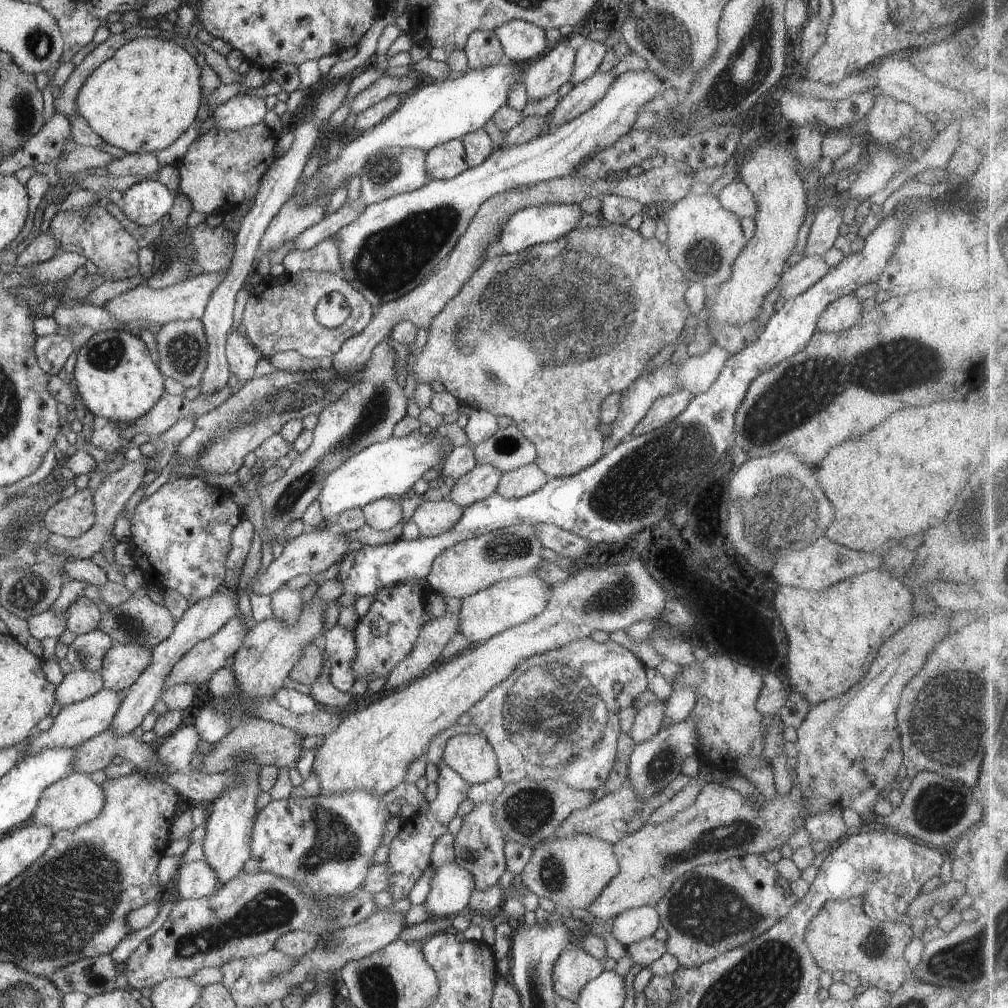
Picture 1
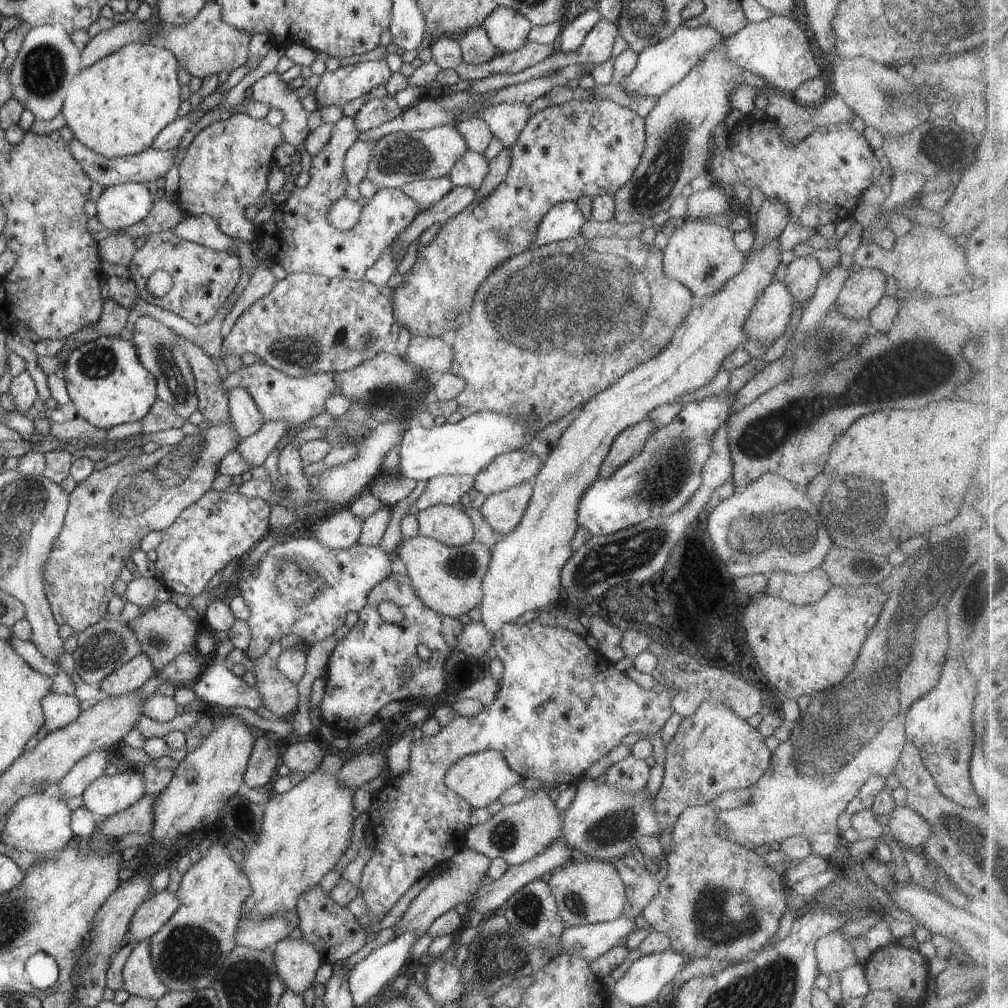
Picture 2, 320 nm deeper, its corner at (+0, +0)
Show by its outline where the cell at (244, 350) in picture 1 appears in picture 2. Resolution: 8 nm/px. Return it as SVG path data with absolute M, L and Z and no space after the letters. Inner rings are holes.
M230 389L229 400L230 422L237 430L240 439L256 434L263 425L263 416L255 405L253 398L244 389Z

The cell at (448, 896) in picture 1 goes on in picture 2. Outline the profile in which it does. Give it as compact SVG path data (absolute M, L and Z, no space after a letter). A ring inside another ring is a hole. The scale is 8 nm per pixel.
M414 931L405 932L371 950L362 962L351 969L347 981L354 1006L362 1006L376 998L382 988L407 967L410 952L417 940Z

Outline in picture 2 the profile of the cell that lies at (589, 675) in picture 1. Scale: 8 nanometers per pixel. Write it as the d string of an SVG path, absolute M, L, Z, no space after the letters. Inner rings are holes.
M538 621L526 622L526 624L517 624L509 622L503 624L495 633L493 646L496 650L498 658L502 661L504 667L504 673L502 678L498 681L499 688L496 694L496 699L482 709L480 714L473 717L461 717L456 715L454 720L449 725L441 728L435 736L421 737L416 740L412 740L410 749L410 758L408 770L404 774L398 774L398 776L390 777L386 780L384 786L372 794L371 805L367 809L367 815L369 816L368 826L372 830L374 838L374 854L370 860L364 866L361 876L361 882L358 886L358 890L362 893L362 896L367 904L367 916L359 920L360 926L366 926L371 924L376 926L380 920L385 916L387 912L406 894L407 890L418 880L426 877L430 872L434 871L437 867L444 863L447 863L453 854L460 852L466 848L466 833L471 827L470 814L472 814L473 808L471 804L468 804L461 796L455 794L447 788L444 782L446 771L461 757L468 756L478 751L485 751L492 749L493 751L501 752L507 763L512 767L514 772L517 772L523 779L524 778L537 778L540 782L551 786L565 786L571 784L577 784L580 779L584 778L586 770L590 768L594 763L597 763L598 759L601 759L608 754L614 746L621 744L621 740L628 736L628 734L638 734L640 739L647 739L649 736L658 735L662 732L664 724L668 722L668 718L674 714L673 710L673 692L667 689L660 681L655 681L651 689L643 689L637 683L632 681L625 673L615 670L614 664L610 662L599 650L595 651L591 649L586 643L585 639L575 634L566 628L560 626L542 625Z

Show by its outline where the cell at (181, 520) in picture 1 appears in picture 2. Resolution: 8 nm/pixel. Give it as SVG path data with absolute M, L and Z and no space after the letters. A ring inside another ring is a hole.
M208 490L163 530L162 542L155 549L155 577L174 594L189 594L195 597L208 590L208 582L215 574L238 556L247 556L271 533L270 508L264 499Z

